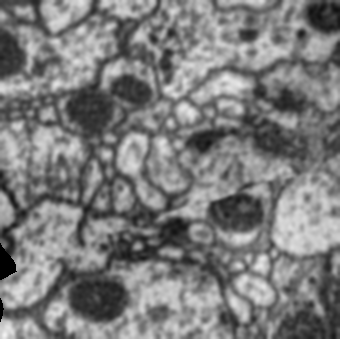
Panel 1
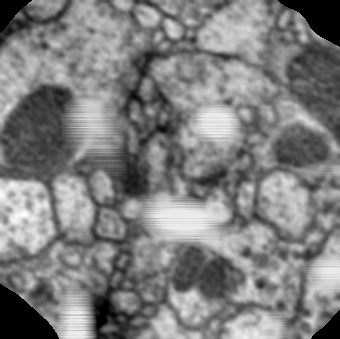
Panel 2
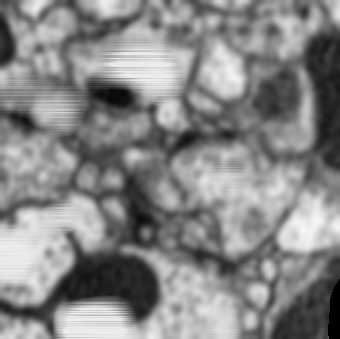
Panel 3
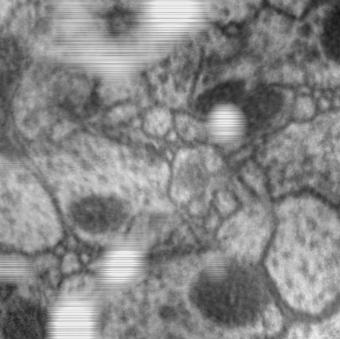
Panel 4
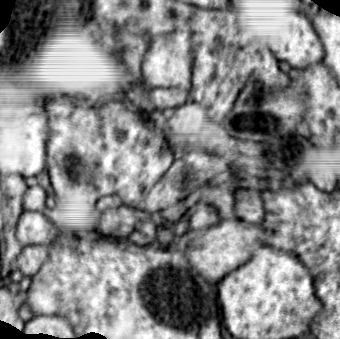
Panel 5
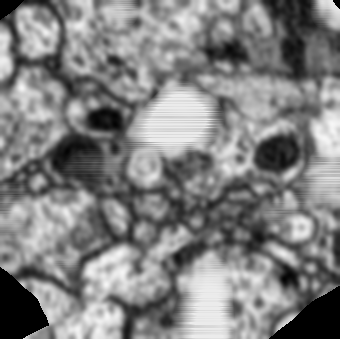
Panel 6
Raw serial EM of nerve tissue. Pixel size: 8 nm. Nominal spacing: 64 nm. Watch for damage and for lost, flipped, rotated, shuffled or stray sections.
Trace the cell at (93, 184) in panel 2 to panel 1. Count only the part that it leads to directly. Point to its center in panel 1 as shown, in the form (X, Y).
(122, 199)

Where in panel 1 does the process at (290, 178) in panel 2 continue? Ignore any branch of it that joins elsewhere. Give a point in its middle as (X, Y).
(226, 83)

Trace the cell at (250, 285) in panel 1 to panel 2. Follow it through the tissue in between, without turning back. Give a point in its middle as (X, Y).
(149, 16)

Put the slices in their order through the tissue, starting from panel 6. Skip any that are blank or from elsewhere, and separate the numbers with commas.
6, 1, 4, 5, 3, 2

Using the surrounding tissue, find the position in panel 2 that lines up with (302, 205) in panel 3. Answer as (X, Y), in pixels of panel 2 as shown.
(242, 53)

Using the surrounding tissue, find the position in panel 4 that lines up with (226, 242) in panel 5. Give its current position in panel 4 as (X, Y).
(253, 218)

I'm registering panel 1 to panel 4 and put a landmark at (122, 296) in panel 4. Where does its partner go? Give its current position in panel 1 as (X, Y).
(205, 295)

